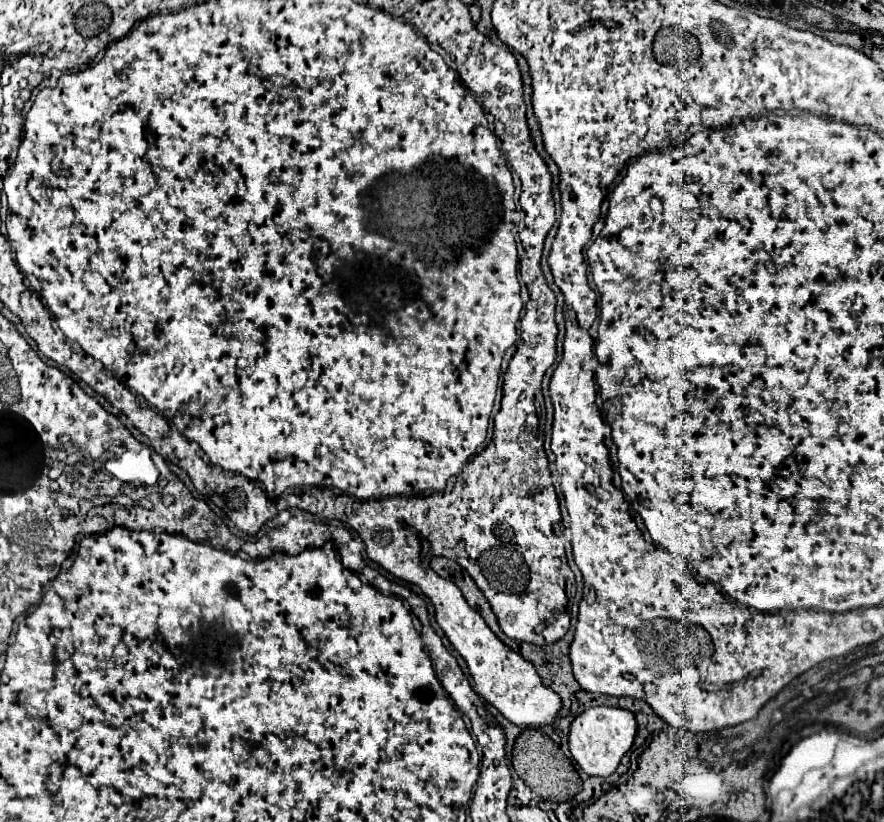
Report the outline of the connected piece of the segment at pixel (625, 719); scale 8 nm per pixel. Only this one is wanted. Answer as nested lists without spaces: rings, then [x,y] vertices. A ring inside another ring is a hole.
[[[595,706],[577,716],[569,730],[569,750],[575,762],[589,776],[609,776],[619,766],[621,758],[633,746],[637,734],[637,722],[633,712],[613,706]]]

